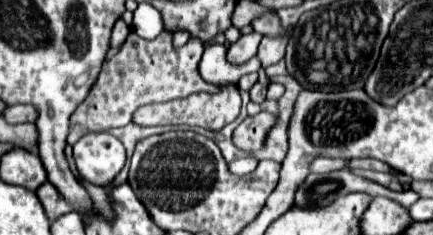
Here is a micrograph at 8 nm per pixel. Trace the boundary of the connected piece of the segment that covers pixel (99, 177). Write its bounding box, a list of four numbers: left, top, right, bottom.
[74,132,124,186]

